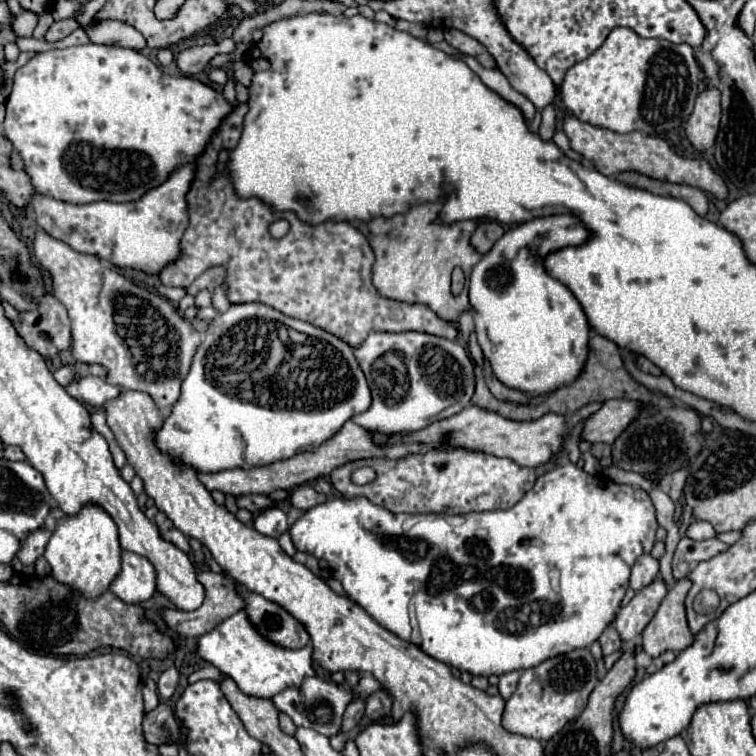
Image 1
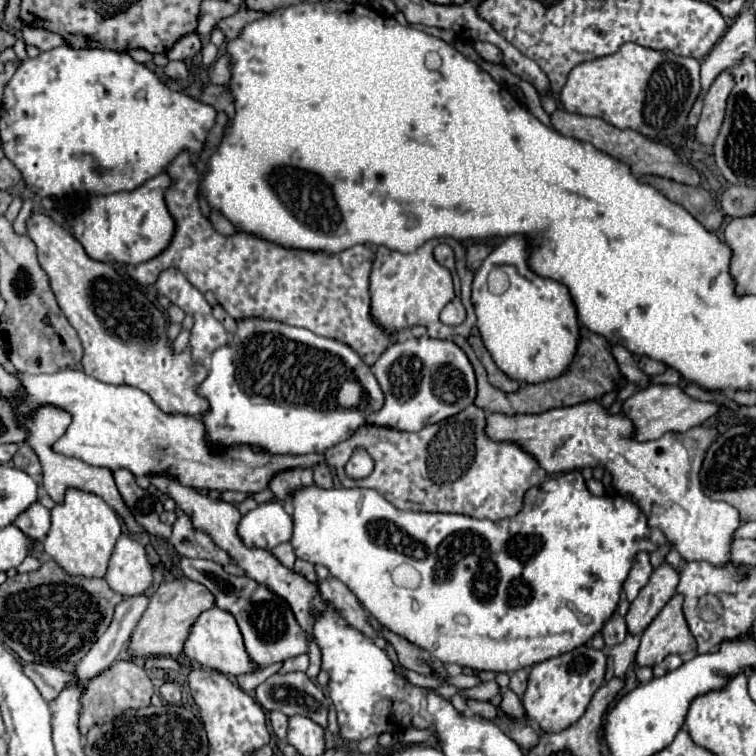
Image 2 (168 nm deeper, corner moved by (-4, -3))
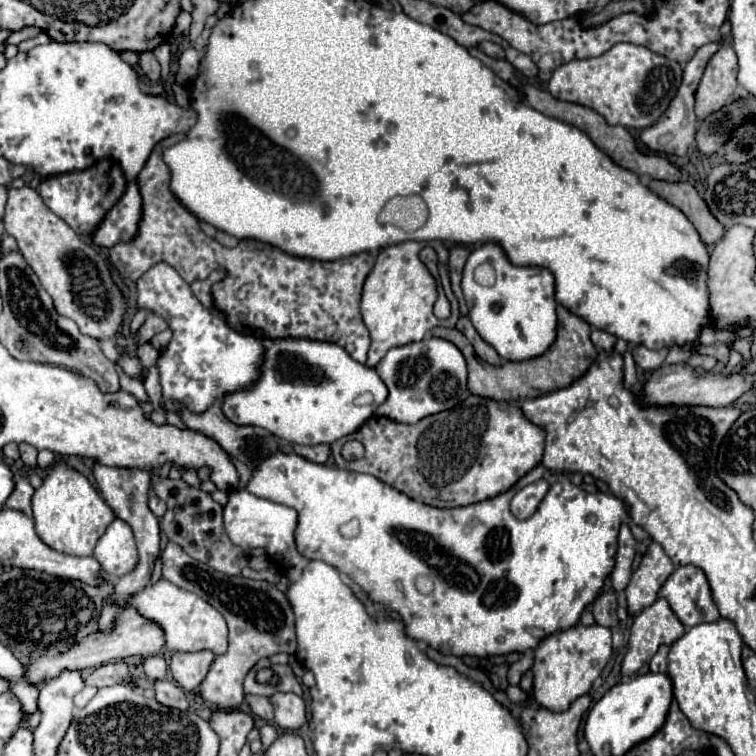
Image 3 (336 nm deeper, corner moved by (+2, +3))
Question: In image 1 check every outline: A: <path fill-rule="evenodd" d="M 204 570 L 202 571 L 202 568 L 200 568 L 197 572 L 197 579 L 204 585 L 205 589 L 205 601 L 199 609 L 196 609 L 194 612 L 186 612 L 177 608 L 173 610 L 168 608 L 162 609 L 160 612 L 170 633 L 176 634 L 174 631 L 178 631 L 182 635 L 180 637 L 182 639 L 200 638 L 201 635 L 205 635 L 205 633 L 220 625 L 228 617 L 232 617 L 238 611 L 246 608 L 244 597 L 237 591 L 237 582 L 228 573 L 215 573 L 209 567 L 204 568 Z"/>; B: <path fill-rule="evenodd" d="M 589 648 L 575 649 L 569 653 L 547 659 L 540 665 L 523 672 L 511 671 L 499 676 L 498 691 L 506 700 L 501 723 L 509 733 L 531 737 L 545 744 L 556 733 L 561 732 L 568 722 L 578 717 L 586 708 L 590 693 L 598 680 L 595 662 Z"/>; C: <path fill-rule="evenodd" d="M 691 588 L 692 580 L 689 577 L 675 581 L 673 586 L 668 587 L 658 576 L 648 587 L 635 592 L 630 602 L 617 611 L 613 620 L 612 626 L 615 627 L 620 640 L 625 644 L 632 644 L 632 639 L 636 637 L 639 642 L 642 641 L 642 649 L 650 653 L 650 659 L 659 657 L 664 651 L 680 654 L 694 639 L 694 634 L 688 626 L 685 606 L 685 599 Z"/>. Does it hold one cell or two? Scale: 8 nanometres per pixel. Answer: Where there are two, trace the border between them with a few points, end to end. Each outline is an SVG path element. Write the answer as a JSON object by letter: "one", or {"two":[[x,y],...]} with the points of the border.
{"A":"one","B":{"two":[[521,672],[515,689],[506,700]]},"C":{"two":[[669,587],[651,619],[640,633],[639,639]]}}

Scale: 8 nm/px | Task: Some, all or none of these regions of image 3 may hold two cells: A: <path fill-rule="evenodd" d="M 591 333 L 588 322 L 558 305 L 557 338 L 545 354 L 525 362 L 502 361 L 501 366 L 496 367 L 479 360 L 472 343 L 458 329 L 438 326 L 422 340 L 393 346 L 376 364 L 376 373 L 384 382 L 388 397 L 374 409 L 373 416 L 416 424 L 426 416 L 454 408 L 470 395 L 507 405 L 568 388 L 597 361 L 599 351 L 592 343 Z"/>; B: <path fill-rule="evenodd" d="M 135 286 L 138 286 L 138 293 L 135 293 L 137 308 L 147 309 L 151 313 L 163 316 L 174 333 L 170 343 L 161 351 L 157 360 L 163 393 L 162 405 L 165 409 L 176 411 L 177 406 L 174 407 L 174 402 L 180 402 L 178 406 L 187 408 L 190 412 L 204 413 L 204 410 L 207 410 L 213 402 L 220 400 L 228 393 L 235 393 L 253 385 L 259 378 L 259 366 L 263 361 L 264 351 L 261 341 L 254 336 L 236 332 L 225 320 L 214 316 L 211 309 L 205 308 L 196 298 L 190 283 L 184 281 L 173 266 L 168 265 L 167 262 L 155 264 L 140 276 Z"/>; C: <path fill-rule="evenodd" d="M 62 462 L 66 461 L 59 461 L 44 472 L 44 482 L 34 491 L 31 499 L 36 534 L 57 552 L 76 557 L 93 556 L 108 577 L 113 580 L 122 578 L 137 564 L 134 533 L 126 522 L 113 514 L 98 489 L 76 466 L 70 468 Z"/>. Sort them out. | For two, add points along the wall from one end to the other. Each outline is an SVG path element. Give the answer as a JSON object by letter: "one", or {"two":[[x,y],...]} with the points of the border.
{"A":{"two":[[429,334],[447,339],[462,354],[466,365],[466,385],[471,394]]},"B":"one","C":{"two":[[116,516],[95,543],[92,550],[93,555]]}}

